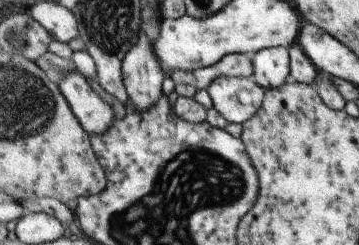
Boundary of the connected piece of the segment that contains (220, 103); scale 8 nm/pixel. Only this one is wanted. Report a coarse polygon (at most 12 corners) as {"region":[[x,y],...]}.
{"region":[[218,76],[212,105],[245,124],[265,101],[255,79]]}

